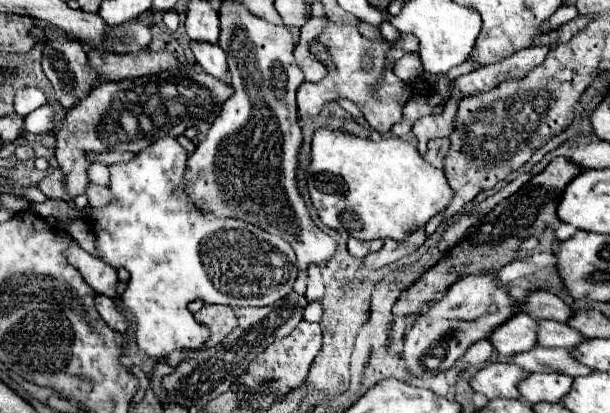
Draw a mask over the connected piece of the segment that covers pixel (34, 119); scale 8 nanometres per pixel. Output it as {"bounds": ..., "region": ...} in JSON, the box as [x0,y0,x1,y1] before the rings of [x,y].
{"bounds":[25,103,57,135],"region":[[[45,103],[37,107],[33,113],[25,117],[25,133],[47,133],[53,135],[57,131],[57,119],[55,119],[55,109],[53,105]]]}

